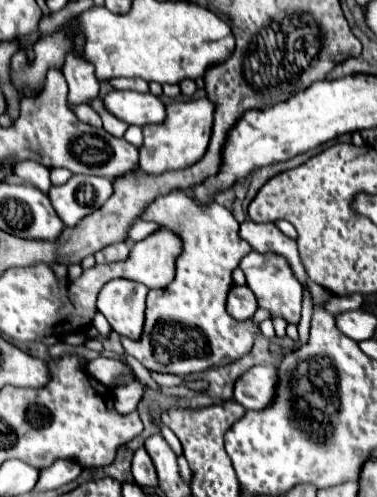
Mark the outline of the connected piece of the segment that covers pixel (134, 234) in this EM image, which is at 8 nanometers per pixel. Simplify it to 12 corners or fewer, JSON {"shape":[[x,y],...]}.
{"shape":[[135,220],[127,234],[127,244],[153,234],[159,224]]}

